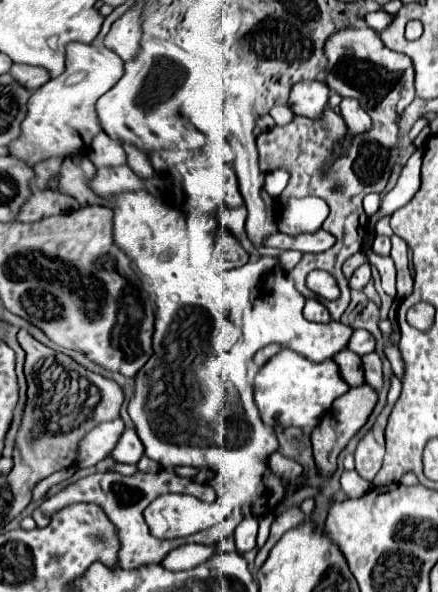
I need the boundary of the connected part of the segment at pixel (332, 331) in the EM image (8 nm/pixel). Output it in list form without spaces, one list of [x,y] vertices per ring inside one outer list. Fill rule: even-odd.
[[[270,270],[260,280],[258,288],[254,290],[254,300],[244,312],[244,346],[248,354],[254,356],[260,348],[276,342],[276,344],[282,344],[284,348],[300,352],[302,356],[314,362],[324,362],[334,358],[344,348],[348,348],[354,328],[336,320],[328,324],[310,322],[304,318],[302,308],[304,308],[304,296],[294,288],[292,278],[288,278],[288,274],[284,274],[282,270]],[[256,294],[258,294],[258,300],[256,300]]]

